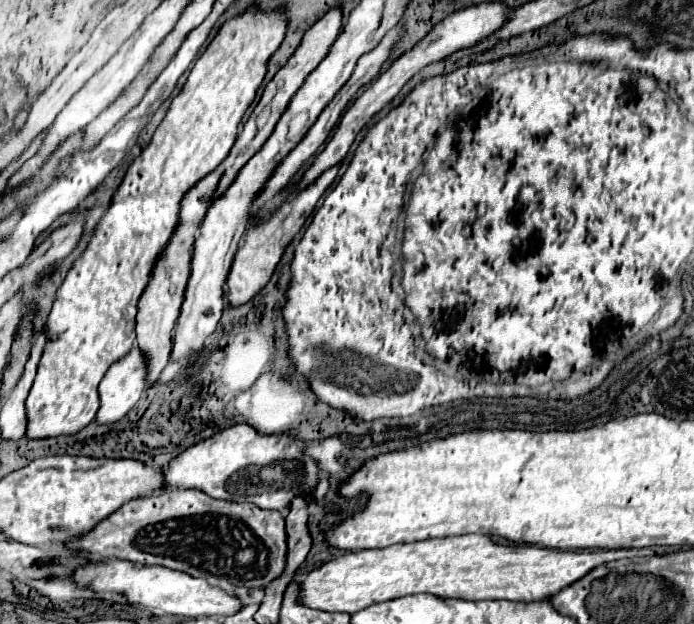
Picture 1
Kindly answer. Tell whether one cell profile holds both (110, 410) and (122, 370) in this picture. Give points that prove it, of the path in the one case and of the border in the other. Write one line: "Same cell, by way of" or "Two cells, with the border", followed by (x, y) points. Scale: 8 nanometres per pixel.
Same cell, by way of (116, 402), (116, 388)

